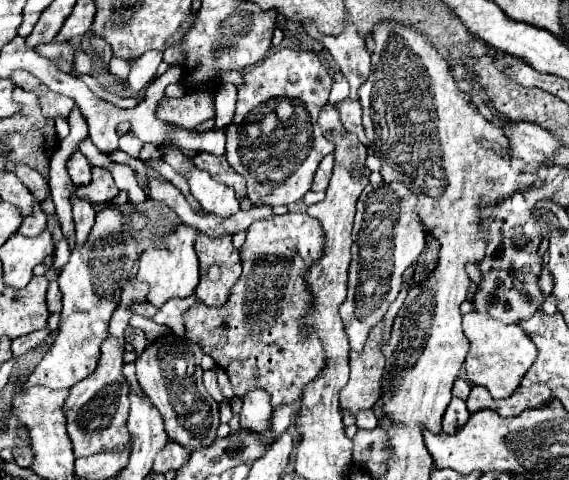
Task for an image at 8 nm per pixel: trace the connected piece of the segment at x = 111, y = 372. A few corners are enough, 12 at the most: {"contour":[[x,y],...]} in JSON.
{"contour":[[144,284],[124,288],[96,372],[62,408],[76,458],[128,436],[124,331]]}

